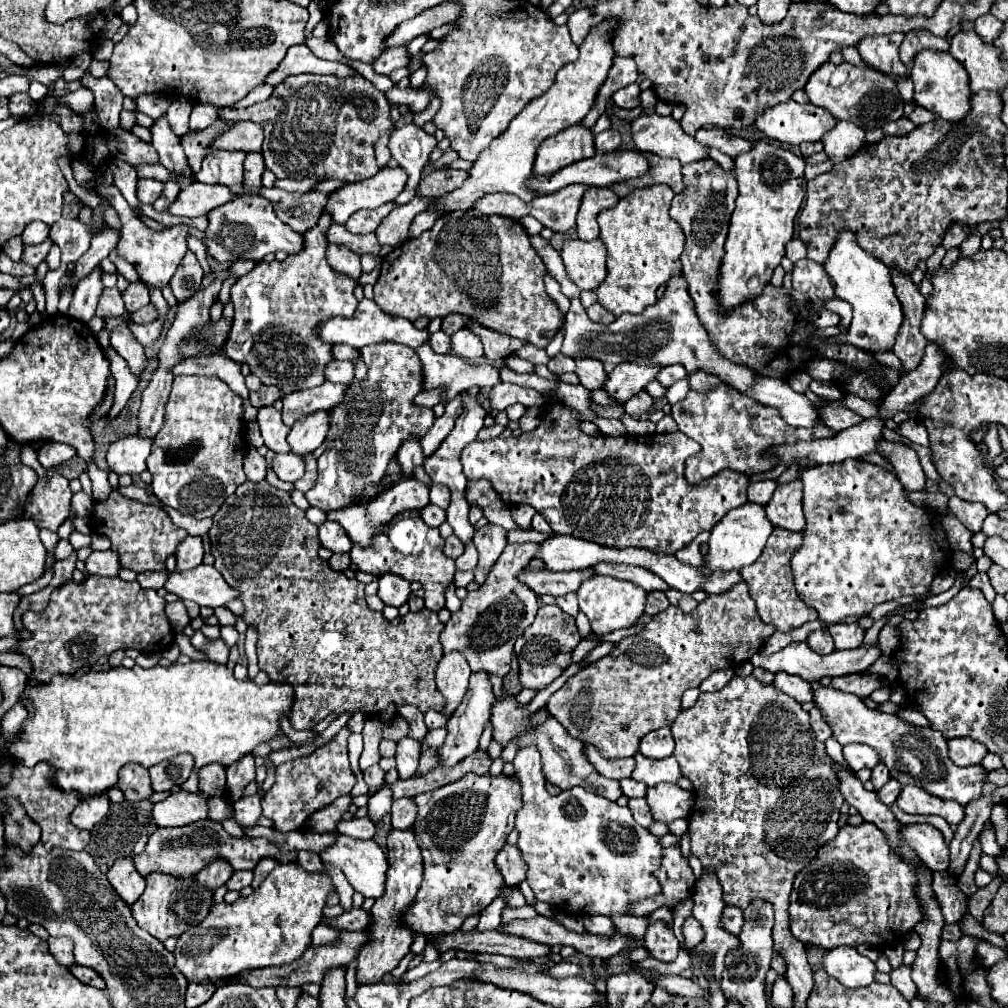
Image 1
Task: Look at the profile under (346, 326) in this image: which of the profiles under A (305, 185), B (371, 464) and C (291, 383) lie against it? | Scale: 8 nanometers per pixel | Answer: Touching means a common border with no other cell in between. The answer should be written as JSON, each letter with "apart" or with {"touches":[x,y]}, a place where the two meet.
{"A":"apart","B":{"touches":[391,342]},"C":{"touches":[329,319]}}

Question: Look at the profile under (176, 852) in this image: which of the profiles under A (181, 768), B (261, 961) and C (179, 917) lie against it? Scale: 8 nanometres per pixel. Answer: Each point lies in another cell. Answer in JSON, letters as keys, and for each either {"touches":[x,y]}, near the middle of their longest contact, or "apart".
{"A":"apart","B":{"touches":[288,862]},"C":{"touches":[170,874]}}

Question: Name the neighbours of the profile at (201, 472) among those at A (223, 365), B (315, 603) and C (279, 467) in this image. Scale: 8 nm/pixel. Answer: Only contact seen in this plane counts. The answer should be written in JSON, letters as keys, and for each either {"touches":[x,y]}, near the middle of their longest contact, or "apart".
{"A":{"touches":[214,377]},"B":{"touches":[229,498]},"C":"apart"}

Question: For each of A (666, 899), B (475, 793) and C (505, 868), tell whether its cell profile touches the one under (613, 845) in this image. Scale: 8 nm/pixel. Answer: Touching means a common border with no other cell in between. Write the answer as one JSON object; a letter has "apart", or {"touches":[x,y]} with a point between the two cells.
{"A":{"touches":[655,878]},"B":{"touches":[521,799]},"C":{"touches":[523,860]}}

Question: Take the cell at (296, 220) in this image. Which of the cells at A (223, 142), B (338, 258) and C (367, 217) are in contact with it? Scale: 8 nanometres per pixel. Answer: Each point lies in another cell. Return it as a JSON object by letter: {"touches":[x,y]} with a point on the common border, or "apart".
{"A":"apart","B":"apart","C":"apart"}

